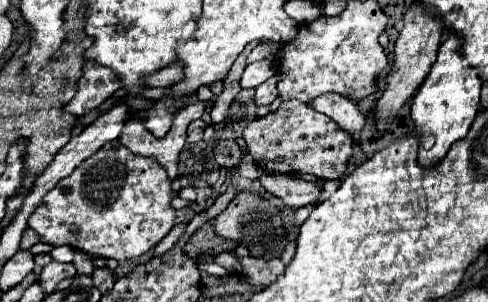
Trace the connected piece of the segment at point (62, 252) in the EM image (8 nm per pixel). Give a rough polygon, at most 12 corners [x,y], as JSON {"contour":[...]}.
{"contour":[[58,246],[50,252],[56,262],[72,262],[74,250]]}

